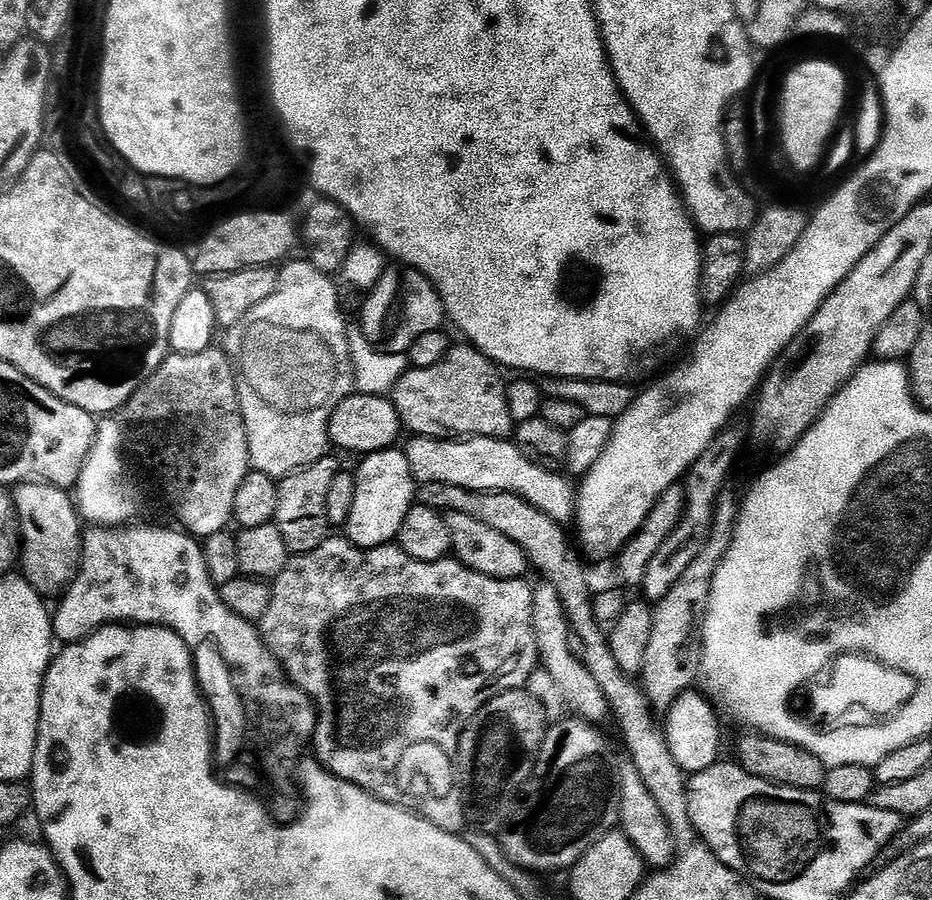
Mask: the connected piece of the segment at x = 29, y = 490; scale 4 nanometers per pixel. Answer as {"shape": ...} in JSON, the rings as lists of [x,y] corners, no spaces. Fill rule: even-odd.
{"shape":[[[18,484],[10,504],[15,519],[20,519],[20,540],[24,543],[24,549],[18,552],[19,571],[41,596],[59,597],[71,584],[82,560],[82,517],[73,497],[53,484]]]}

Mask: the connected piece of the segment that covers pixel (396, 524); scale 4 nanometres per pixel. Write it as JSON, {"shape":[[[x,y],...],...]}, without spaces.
{"shape":[[[393,446],[381,452],[369,452],[363,457],[360,469],[355,469],[356,489],[354,507],[346,525],[346,539],[356,548],[377,548],[393,543],[406,522],[406,514],[418,500],[418,485],[403,451]]]}

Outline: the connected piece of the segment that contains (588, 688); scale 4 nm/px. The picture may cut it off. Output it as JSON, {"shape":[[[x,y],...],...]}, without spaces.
{"shape":[[[541,583],[539,587],[532,594],[532,625],[539,667],[544,668],[546,674],[554,677],[558,691],[562,693],[562,698],[566,698],[568,711],[575,719],[600,726],[603,720],[607,721],[610,716],[606,694],[602,694],[598,682],[594,682],[590,670],[586,670],[583,659],[575,657],[570,650],[569,639],[572,635],[572,627],[568,624],[566,606],[562,606],[562,598],[558,598],[558,594],[549,584]]]}

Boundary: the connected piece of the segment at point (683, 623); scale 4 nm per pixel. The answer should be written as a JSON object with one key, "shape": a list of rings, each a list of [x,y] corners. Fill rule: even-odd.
{"shape":[[[727,498],[717,503],[716,520],[712,523],[712,533],[706,546],[702,546],[702,554],[698,554],[698,558],[690,562],[688,569],[682,573],[682,578],[674,582],[670,594],[666,594],[666,598],[655,601],[652,608],[654,626],[650,630],[650,642],[646,649],[642,687],[644,693],[648,695],[648,703],[653,713],[667,714],[670,706],[674,706],[677,698],[683,692],[689,691],[695,685],[692,683],[701,675],[704,615],[708,609],[714,574],[722,558],[726,558],[726,550],[732,541],[737,515],[737,505],[735,503],[732,505]]]}

